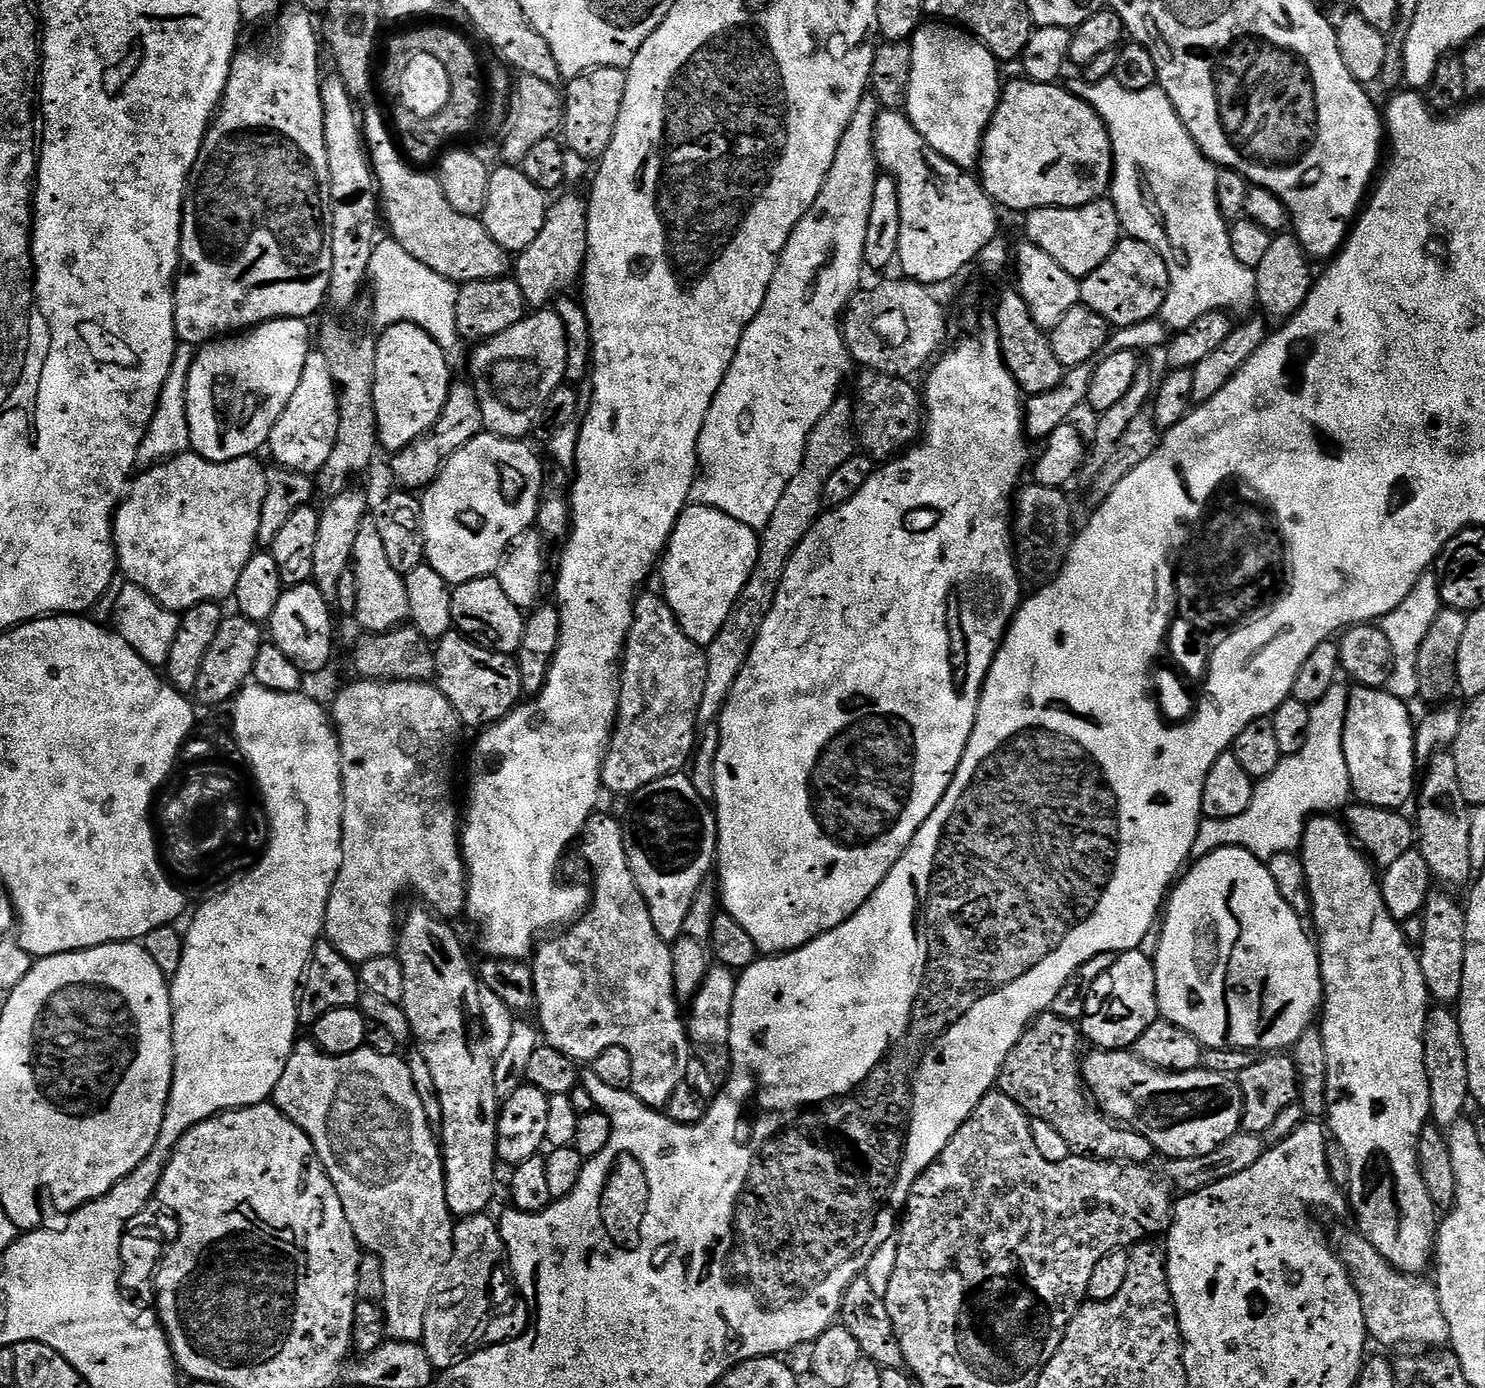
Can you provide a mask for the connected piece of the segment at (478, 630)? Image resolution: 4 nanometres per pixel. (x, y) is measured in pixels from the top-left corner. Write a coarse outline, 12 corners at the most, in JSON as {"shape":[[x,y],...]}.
{"shape":[[492,576],[455,585],[461,636],[515,657],[525,613]]}

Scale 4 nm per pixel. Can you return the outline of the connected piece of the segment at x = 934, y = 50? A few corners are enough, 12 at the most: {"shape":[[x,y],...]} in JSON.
{"shape":[[921,23],[906,115],[949,165],[975,165],[1002,95],[975,36]]}

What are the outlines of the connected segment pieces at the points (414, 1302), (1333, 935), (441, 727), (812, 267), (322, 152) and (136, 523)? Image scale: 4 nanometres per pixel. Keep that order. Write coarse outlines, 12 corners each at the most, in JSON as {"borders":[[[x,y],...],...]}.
{"borders":[[[297,1039],[271,1103],[310,1138],[424,1339],[452,1257],[444,1158],[407,1059]],[[1332,814],[1302,859],[1326,1128],[1360,1235],[1420,1274],[1438,1209],[1419,955]],[[353,679],[330,720],[342,862],[323,935],[393,955],[396,899],[465,911],[452,763],[423,680]],[[875,95],[779,254],[691,499],[757,530],[848,372]],[[322,44],[241,47],[188,173],[181,345],[326,304]],[[189,450],[129,483],[123,579],[183,614],[224,602],[266,498],[256,456]]]}

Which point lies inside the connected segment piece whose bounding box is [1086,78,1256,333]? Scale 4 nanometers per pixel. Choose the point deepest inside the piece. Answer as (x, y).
(1165, 190)

